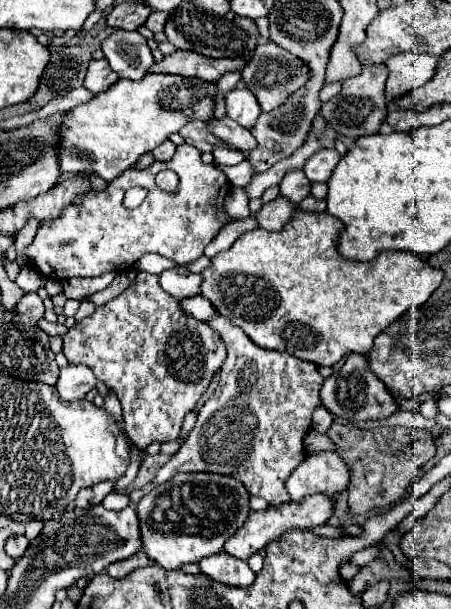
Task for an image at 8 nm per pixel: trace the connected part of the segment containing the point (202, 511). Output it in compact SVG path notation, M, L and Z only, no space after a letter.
M179 473L167 483L157 485L137 505L137 513L141 519L143 551L163 569L179 569L185 563L199 563L203 557L221 553L221 545L229 537L233 537L233 533L247 521L251 513L249 499L251 497L249 493L245 493L245 485L241 485L241 481L237 481L235 477L223 477L219 473Z

